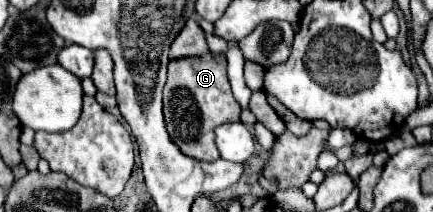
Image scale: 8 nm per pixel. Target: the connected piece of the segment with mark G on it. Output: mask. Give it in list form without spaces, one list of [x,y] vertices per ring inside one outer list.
[[[223,53],[203,57],[181,57],[169,61],[167,83],[163,89],[163,113],[167,131],[177,147],[199,161],[219,159],[213,129],[221,123],[239,121],[239,103],[235,101],[227,81],[227,61]]]

